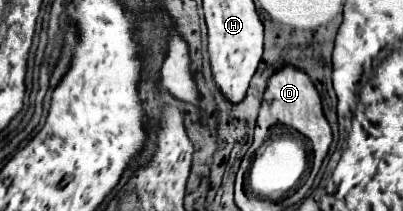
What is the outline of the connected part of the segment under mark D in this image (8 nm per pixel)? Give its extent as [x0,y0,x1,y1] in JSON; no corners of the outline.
[254,64,332,174]

